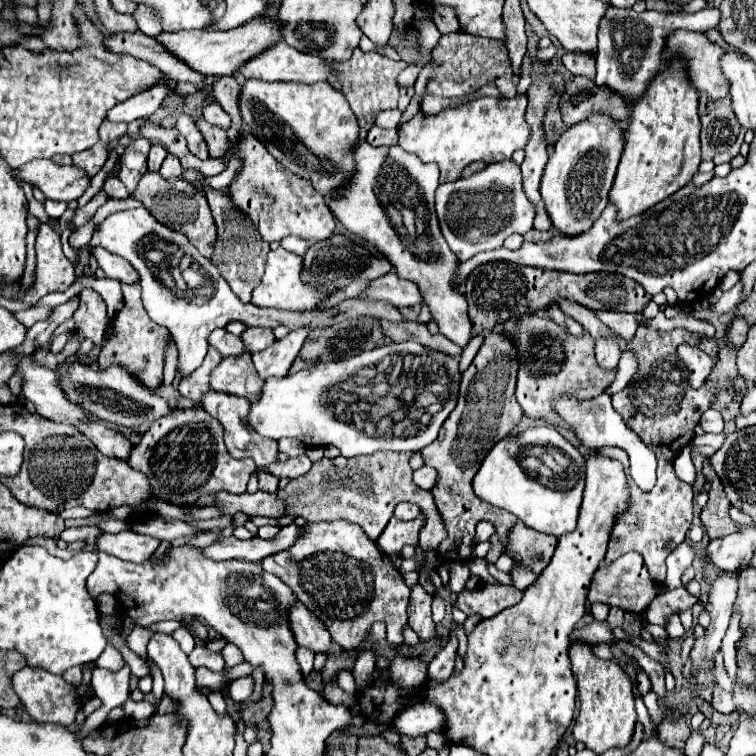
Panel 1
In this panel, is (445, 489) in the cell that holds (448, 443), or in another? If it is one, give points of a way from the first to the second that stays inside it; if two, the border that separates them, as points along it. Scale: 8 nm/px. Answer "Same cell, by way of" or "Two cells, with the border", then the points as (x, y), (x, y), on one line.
Same cell, by way of (446, 457)

